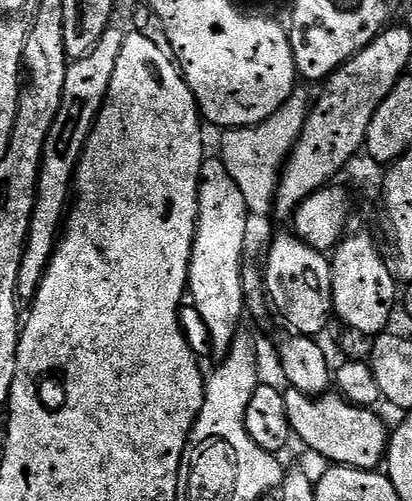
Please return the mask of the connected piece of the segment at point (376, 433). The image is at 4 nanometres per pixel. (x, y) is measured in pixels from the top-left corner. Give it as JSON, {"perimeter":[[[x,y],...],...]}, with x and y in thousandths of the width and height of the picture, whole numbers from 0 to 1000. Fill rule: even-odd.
{"perimeter":[[[711,774],[689,782],[689,800],[716,876],[731,878],[752,900],[789,910],[808,928],[891,938],[925,932],[947,884],[947,854],[922,840],[913,818],[867,814],[823,786],[789,786],[760,794],[735,790]]]}

